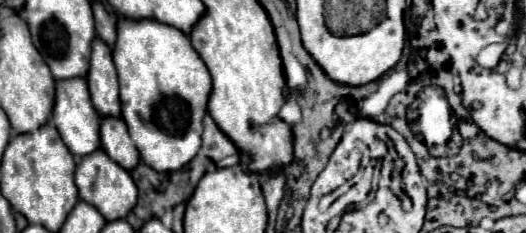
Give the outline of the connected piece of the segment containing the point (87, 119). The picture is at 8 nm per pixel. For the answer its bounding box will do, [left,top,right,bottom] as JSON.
[51,78,101,156]

